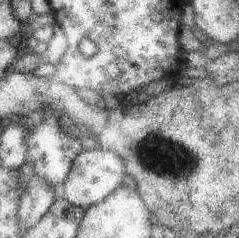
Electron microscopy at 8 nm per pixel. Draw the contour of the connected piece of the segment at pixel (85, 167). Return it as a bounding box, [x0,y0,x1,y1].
[60,146,125,212]

